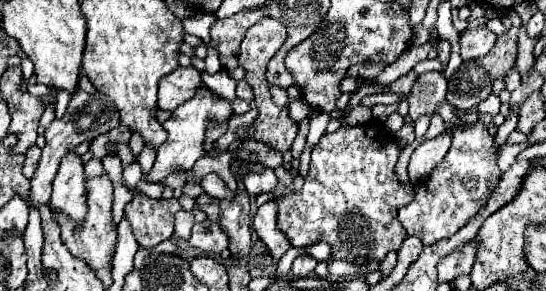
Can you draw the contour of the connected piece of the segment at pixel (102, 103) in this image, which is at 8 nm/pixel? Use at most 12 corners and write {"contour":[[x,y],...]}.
{"contour":[[82,90],[44,132],[30,198],[50,202],[62,156],[120,124],[108,96]]}

